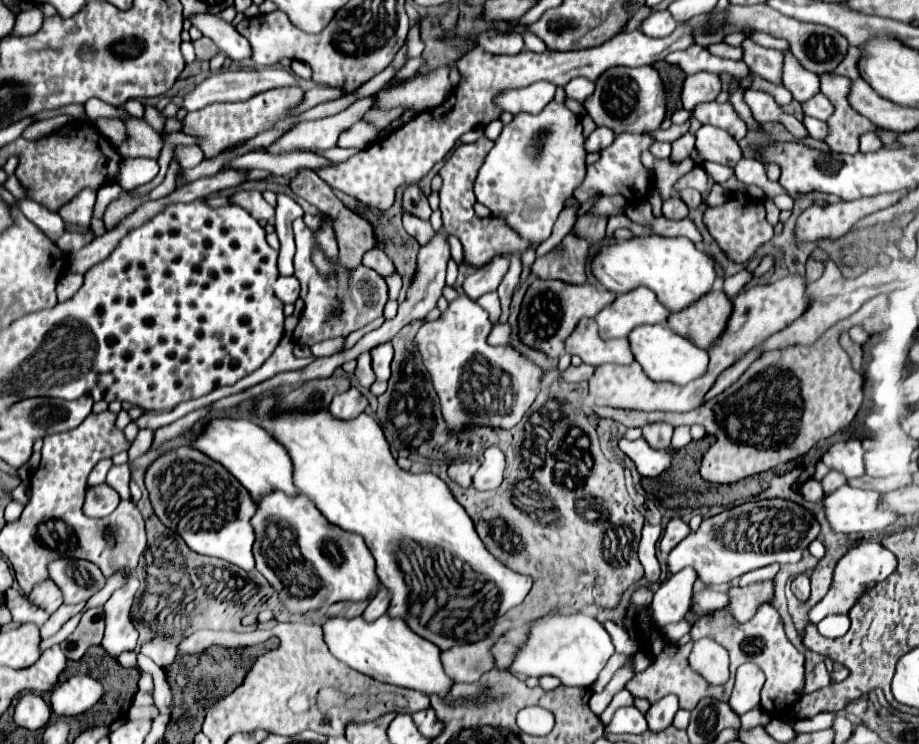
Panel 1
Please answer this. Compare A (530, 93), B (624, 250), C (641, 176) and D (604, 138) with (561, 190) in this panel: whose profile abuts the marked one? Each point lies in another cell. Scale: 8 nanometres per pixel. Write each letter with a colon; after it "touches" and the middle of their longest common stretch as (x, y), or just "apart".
A: touches (535, 113)
B: apart
C: touches (581, 181)
D: touches (584, 146)

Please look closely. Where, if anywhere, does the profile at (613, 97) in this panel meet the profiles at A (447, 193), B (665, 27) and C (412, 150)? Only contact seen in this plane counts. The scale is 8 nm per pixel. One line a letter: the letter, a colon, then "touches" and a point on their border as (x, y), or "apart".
A: apart
B: apart
C: touches (625, 66)

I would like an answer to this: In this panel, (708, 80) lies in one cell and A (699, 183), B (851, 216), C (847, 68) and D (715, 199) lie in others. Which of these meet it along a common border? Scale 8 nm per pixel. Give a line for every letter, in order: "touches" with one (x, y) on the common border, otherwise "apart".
A: apart
B: apart
C: apart
D: apart

